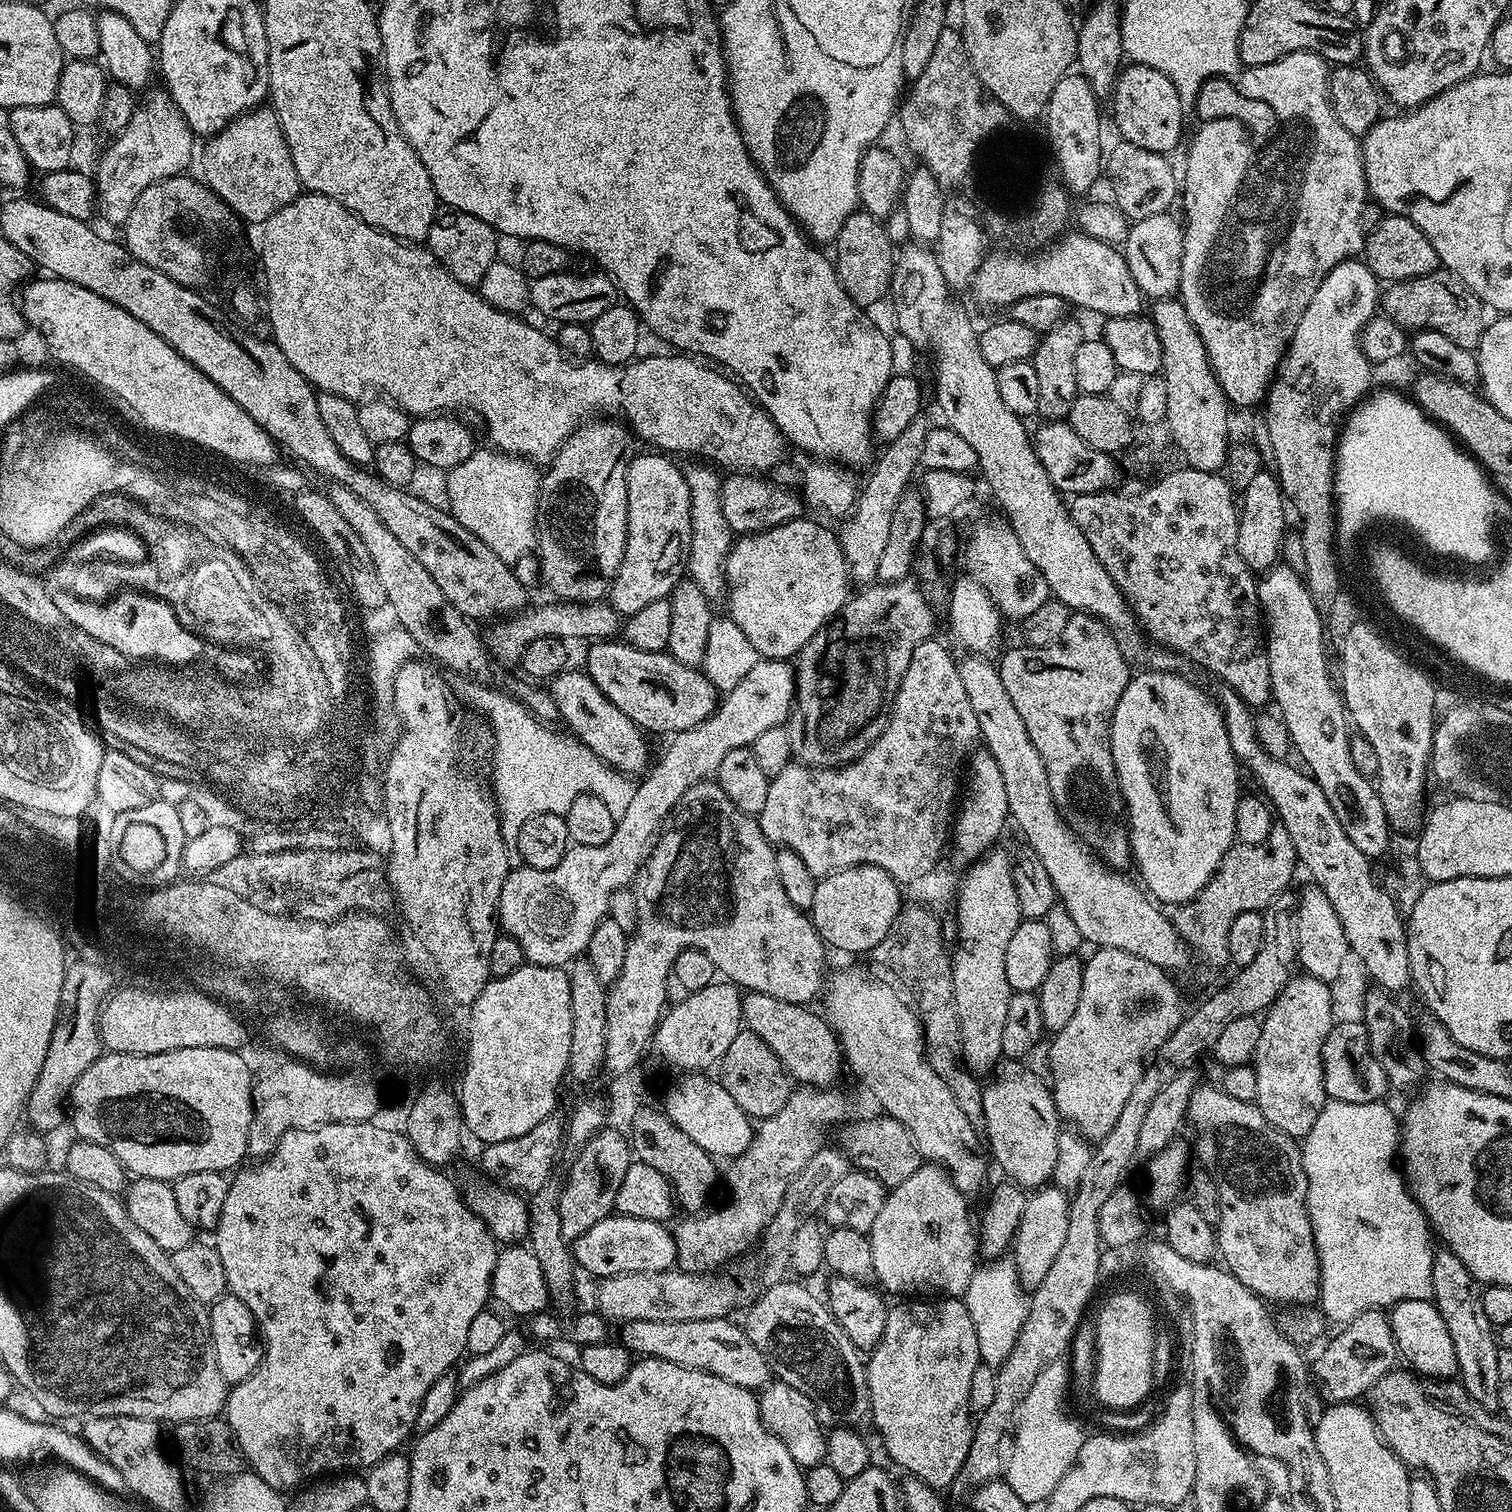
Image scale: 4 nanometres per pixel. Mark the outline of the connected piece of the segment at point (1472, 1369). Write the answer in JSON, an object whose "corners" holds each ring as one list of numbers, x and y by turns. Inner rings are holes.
{"corners":[[1440,1250,1433,1255,1432,1300,1442,1314,1442,1322,1446,1322,1446,1330,1450,1330,1450,1338,1454,1342,1458,1379,1475,1402,1494,1412,1500,1407,1502,1383,1498,1374,1498,1336,1490,1318,1486,1318,1486,1310,1482,1310,1481,1291,1481,1285,1453,1252]]}

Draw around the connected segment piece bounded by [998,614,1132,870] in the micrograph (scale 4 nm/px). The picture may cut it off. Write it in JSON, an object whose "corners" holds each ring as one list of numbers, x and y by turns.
{"corners":[[1073,614,1070,622,1066,622,1066,630,1062,630,1062,638,1058,643,1052,644,1048,648,1029,648,1027,646,1019,646,1020,648,1012,648,1003,653,998,660,998,669,1002,678,1002,683,1006,686,1006,691,1010,694,1010,699,1014,702,1014,707,1022,716,1025,723,1026,731,1030,736,1030,741,1034,744,1035,749,1042,756,1042,762,1045,763,1046,775,1049,779,1050,794,1056,803,1056,808,1060,811,1066,823,1071,826,1072,831,1084,841,1108,866,1114,870,1127,869,1132,860,1132,845,1128,843,1128,830,1123,823,1120,824,1116,820,1108,817,1108,792,1115,793,1118,785,1116,783,1116,767,1114,766,1114,758,1112,757,1112,719,1114,718,1114,710,1118,706,1118,698,1122,698,1122,690,1126,690,1130,679,1130,671,1128,672,1128,660,1124,657,1124,652,1120,649,1117,633,1113,632,1107,624,1097,620,1094,616,1085,616,1083,614]]}

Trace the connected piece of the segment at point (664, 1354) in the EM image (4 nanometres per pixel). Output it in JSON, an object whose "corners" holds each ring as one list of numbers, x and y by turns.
{"corners":[[731,1319,719,1320,667,1320,666,1322,646,1322,645,1320,626,1320,619,1325,618,1343,636,1358,651,1358,674,1362,674,1366,682,1366,699,1372,709,1372,718,1378,726,1378,726,1382,734,1382,734,1386,742,1386,749,1390,763,1389,769,1383,770,1369,768,1360,750,1342,743,1327,739,1323,731,1324]]}

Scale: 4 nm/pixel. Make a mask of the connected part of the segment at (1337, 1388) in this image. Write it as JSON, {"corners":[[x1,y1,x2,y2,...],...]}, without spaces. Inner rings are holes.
{"corners":[[1369,1310,1360,1312,1348,1324,1343,1325,1339,1329,1340,1332,1324,1349,1320,1352,1320,1357,1316,1361,1311,1361,1310,1372,1324,1389,1323,1395,1332,1402,1356,1402,1361,1398,1359,1396,1367,1397,1373,1386,1387,1374,1393,1371,1395,1360,1398,1360,1398,1353,1396,1350,1396,1343,1392,1337,1392,1326,1389,1317,1380,1310]]}

